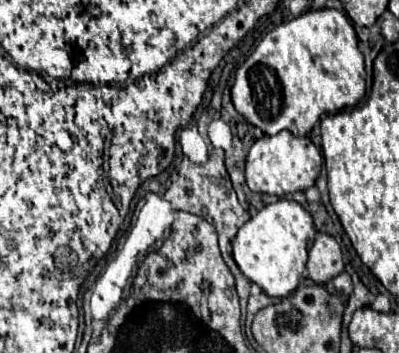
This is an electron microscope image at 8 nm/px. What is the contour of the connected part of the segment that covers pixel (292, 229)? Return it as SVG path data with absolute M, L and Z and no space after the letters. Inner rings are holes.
M279 199L257 211L233 239L233 259L241 273L257 283L269 297L287 297L299 285L305 273L307 251L315 241L315 225L311 215L297 203L289 199Z

